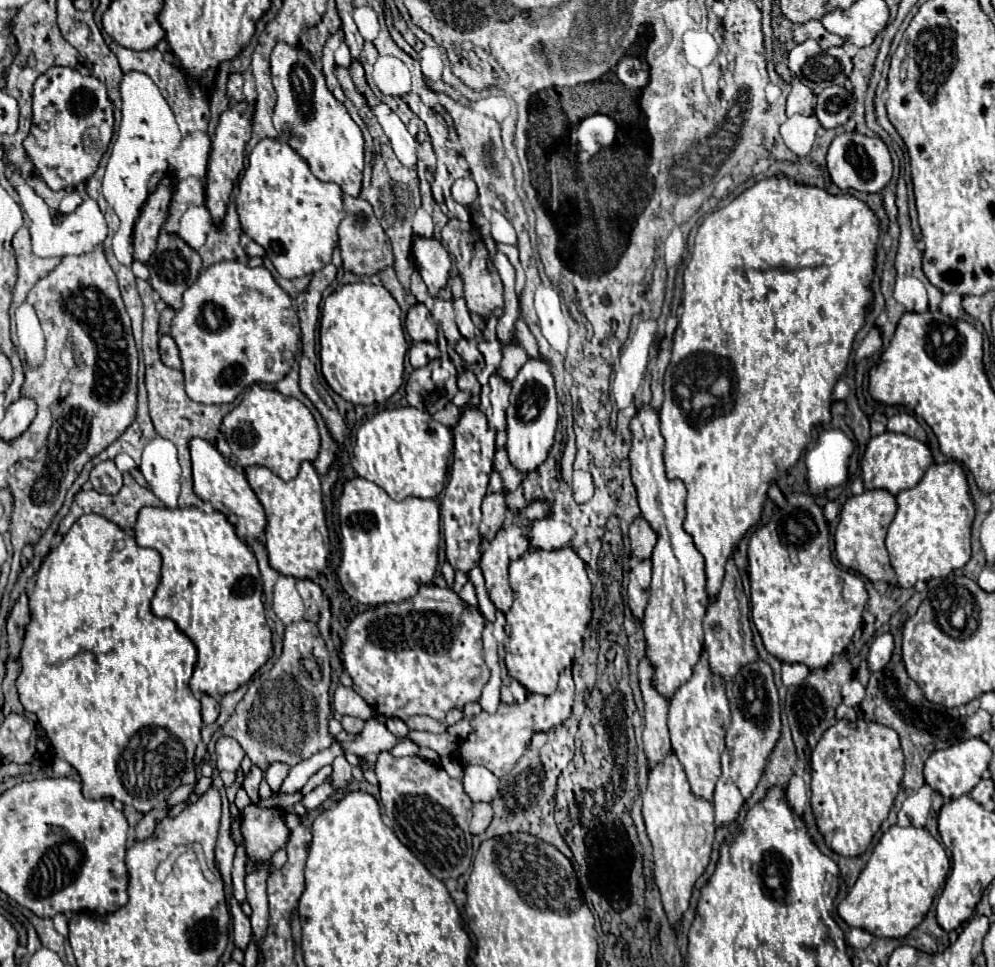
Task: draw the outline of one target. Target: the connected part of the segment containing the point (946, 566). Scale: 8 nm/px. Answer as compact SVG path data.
M957 462L947 464L933 464L923 480L909 490L903 490L897 494L897 514L887 530L887 550L891 566L897 574L899 586L913 588L917 580L931 580L931 578L943 578L953 570L963 568L971 558L971 524L975 516L975 506L969 496L969 486L965 478L963 466Z

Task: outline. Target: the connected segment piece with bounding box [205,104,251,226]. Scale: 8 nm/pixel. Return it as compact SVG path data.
M235 104L235 108L229 108L221 114L219 126L215 130L215 136L211 138L211 156L209 156L209 166L207 166L207 176L205 176L205 206L211 214L211 220L215 226L223 224L225 210L229 204L229 196L233 190L233 178L239 176L243 170L243 154L245 154L245 144L251 138L251 112L247 104Z

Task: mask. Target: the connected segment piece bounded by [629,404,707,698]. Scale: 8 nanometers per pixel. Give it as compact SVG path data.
M643 404L629 424L631 432L631 480L637 490L637 500L643 518L657 532L657 544L653 548L653 582L651 596L645 610L643 630L647 640L647 656L655 666L657 690L671 698L671 692L691 678L703 650L703 612L707 608L705 592L705 560L695 548L693 538L683 530L685 520L685 484L681 480L669 480L663 464L663 436L659 430L659 412L649 404Z

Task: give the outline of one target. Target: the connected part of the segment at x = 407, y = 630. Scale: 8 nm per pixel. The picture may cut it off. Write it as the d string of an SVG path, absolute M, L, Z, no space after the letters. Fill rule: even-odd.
M423 586L419 588L417 596L409 598L409 600L403 600L399 604L381 604L381 606L375 606L375 608L369 608L367 612L359 614L355 620L351 620L349 628L347 628L347 638L345 638L345 644L341 648L341 654L343 654L343 666L345 670L349 672L349 676L353 678L353 690L377 712L377 714L383 714L387 718L401 718L401 720L407 720L411 716L417 716L417 714L425 714L425 716L431 716L439 722L445 720L445 714L451 710L451 708L463 708L465 704L469 702L477 702L479 696L481 696L481 690L483 686L487 684L489 680L489 668L483 660L483 640L481 640L481 634L483 634L483 626L485 626L485 618L481 616L481 612L477 608L469 608L451 588L437 588L437 586Z

